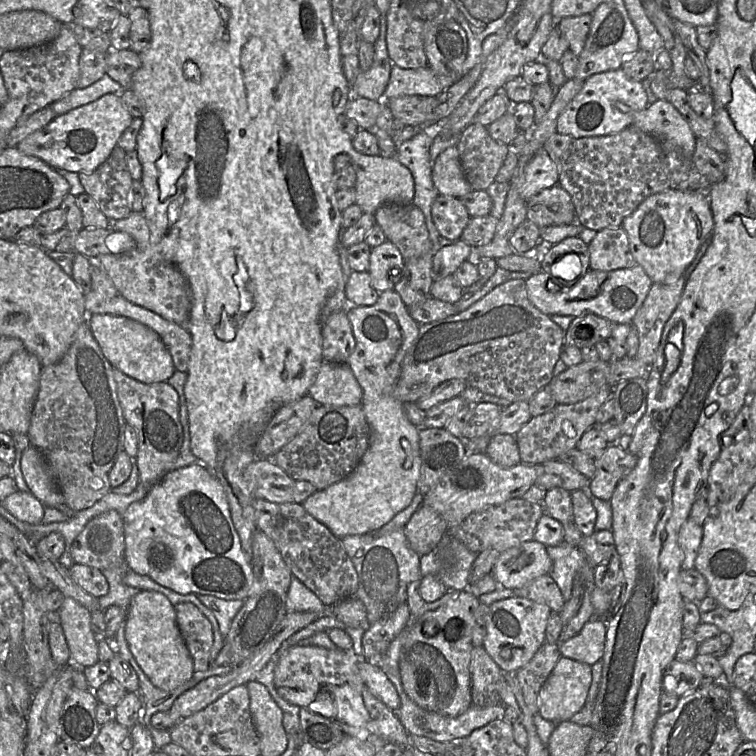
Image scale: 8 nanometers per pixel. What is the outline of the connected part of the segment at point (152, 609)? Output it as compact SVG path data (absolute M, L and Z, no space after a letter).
M141 590L131 599L125 618L129 650L154 686L171 691L191 678L193 659L177 626L175 607L164 594Z

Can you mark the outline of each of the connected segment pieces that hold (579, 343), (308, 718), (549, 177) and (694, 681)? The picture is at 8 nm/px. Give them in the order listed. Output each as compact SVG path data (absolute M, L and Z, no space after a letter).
M593 314L576 317L565 333L565 345L582 349L595 346L600 341L607 342L607 338L611 335L615 324Z
M300 707L299 723L305 741L324 751L337 745L346 736L338 723L308 707Z
M540 150L532 157L524 169L524 181L520 196L528 201L546 188L559 183L559 171L556 163L545 150Z
M675 659L663 679L663 691L682 697L699 688L704 675L694 661Z

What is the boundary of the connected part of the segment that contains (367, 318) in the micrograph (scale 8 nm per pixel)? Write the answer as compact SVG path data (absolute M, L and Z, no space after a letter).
M394 290L379 293L377 302L372 306L348 309L347 317L355 339L355 348L347 363L363 390L362 407L370 427L369 445L358 465L346 478L316 491L302 503L310 515L340 539L348 535L373 532L409 506L418 491L421 469L419 428L407 418L404 403L391 395L391 390L400 375L403 358L415 341L420 325L410 316L400 296Z

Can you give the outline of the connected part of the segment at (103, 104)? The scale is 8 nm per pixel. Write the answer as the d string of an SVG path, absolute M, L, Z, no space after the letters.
M108 93L56 116L45 127L22 140L16 148L25 155L41 159L54 169L60 168L77 173L93 172L118 146L118 140L133 118L120 95Z

